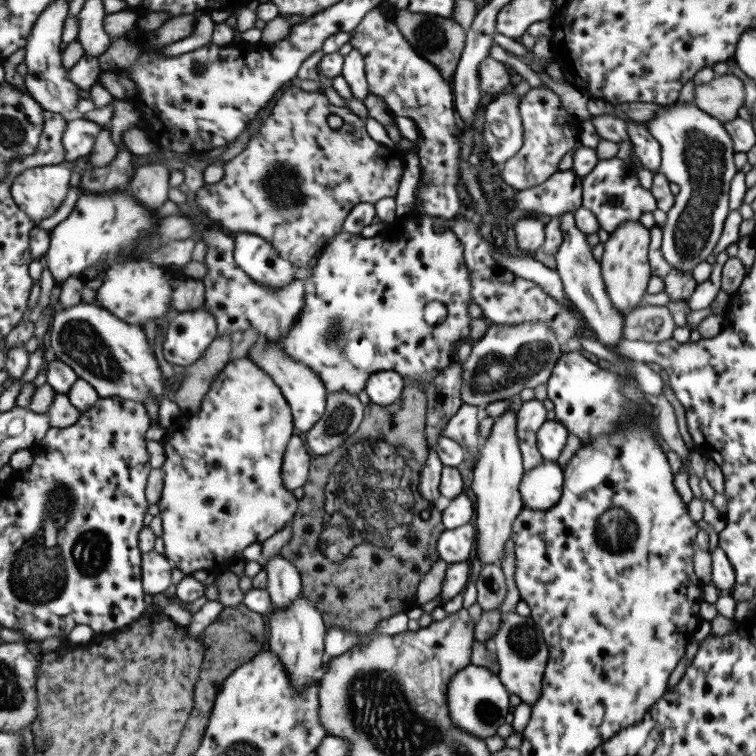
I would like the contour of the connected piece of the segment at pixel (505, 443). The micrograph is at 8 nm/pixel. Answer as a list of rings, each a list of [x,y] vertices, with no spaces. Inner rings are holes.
[[[509,406],[503,416],[495,422],[491,435],[483,445],[479,464],[476,470],[471,472],[472,488],[477,496],[475,524],[479,530],[479,540],[476,553],[484,565],[502,562],[506,542],[513,538],[516,521],[527,508],[522,491],[527,471],[519,435],[519,414],[513,412]]]

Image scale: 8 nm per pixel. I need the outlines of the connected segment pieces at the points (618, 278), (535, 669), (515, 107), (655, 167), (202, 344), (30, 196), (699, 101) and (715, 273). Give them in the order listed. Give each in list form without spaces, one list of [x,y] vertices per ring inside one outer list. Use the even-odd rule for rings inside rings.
[[[640,221],[621,222],[603,244],[602,275],[606,283],[608,297],[626,315],[629,310],[638,307],[650,276],[653,275],[648,260],[648,248],[651,241],[651,229],[644,227]]]
[[[510,612],[496,636],[493,648],[500,660],[501,669],[498,674],[508,690],[520,696],[530,706],[538,703],[543,695],[544,679],[550,664],[550,647],[540,624],[533,616],[520,616],[518,612]]]
[[[512,88],[508,92],[504,92],[487,107],[486,128],[484,138],[488,144],[488,154],[490,159],[499,166],[504,167],[510,159],[516,157],[525,144],[525,128],[520,108],[520,103],[523,98],[518,97],[513,93]]]
[[[627,122],[627,124],[634,154],[636,153],[640,159],[643,168],[650,170],[653,174],[658,173],[661,167],[660,143],[650,135],[644,126],[640,126],[636,122]]]
[[[207,304],[200,310],[177,313],[164,343],[166,360],[186,368],[196,364],[220,335],[219,330],[220,323]]]
[[[60,165],[40,166],[21,174],[12,188],[16,202],[38,222],[57,214],[72,189],[72,170]]]
[[[736,75],[716,76],[708,83],[695,86],[693,102],[706,114],[728,123],[738,117],[738,112],[745,100],[745,88]]]
[[[726,251],[717,256],[717,260],[714,262],[708,280],[706,280],[706,282],[697,283],[694,292],[688,298],[687,315],[688,312],[708,308],[710,304],[714,302],[716,294],[718,294],[721,289],[722,269],[728,260],[729,257]]]

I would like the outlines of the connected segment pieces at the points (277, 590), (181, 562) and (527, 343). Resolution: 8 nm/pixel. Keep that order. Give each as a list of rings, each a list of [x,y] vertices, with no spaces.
[[[279,553],[264,568],[269,575],[267,589],[273,599],[274,609],[292,607],[303,594],[304,577],[301,570]]]
[[[246,356],[231,360],[230,364],[222,371],[222,374],[214,381],[209,393],[202,408],[198,412],[190,414],[189,425],[186,427],[180,426],[178,431],[170,431],[164,443],[166,461],[162,467],[166,471],[166,480],[164,494],[159,502],[160,515],[163,518],[165,528],[163,537],[165,538],[168,558],[176,563],[176,566],[186,575],[192,575],[192,572],[196,572],[196,570],[212,568],[220,560],[234,560],[238,554],[242,554],[246,548],[250,548],[250,544],[270,540],[272,536],[276,536],[280,530],[284,530],[290,522],[295,520],[300,508],[300,499],[296,498],[293,490],[287,487],[287,482],[283,477],[287,450],[292,437],[297,434],[295,411],[276,379],[257,362]]]
[[[545,322],[494,324],[482,340],[474,343],[471,356],[464,362],[462,399],[465,404],[481,408],[493,402],[512,400],[524,388],[548,384],[555,371],[556,361],[562,355],[556,331]]]

